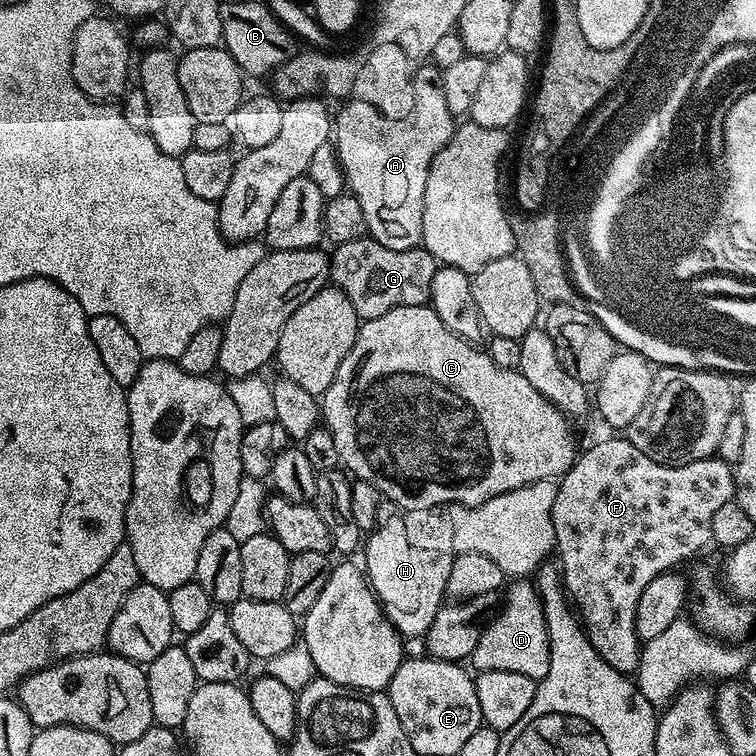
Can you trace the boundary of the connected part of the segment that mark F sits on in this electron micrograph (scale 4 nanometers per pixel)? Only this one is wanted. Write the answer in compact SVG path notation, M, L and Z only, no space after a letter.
M626 438L620 440L600 440L593 448L588 448L577 455L576 460L570 466L570 470L559 477L556 486L556 497L554 498L554 510L552 511L552 521L554 522L554 538L556 539L555 555L560 555L558 559L558 568L562 573L562 583L565 593L570 597L579 619L583 621L584 632L588 635L588 640L598 650L598 654L614 670L625 674L635 673L640 664L640 650L642 641L638 638L636 627L634 626L634 614L638 610L638 598L642 598L642 590L650 586L650 582L658 574L675 569L676 564L690 556L696 556L703 550L707 544L713 543L712 531L710 530L710 521L721 506L726 506L726 502L734 499L736 491L736 477L734 475L733 465L719 458L709 458L706 460L695 460L689 464L663 464L654 462L654 458L646 458L638 446L634 446Z

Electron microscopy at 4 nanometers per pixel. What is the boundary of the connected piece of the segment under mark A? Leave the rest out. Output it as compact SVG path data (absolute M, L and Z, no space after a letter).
M431 62L420 67L420 84L416 84L416 116L412 116L408 124L376 124L376 120L372 120L372 108L368 108L368 104L359 104L355 98L349 99L343 105L345 108L334 116L336 156L340 159L340 168L348 183L347 191L358 198L358 206L362 206L367 235L390 250L419 248L424 239L422 210L426 198L428 167L448 144L454 131L454 117L450 106L446 106L446 94L442 94L440 73L441 69Z

